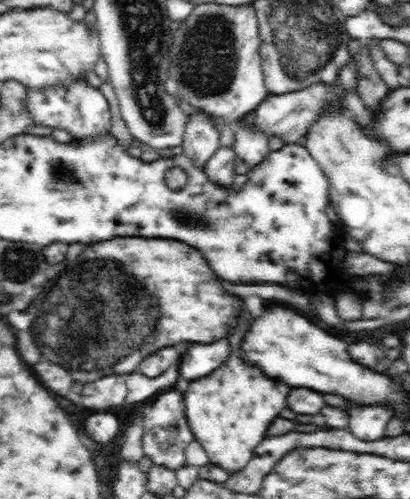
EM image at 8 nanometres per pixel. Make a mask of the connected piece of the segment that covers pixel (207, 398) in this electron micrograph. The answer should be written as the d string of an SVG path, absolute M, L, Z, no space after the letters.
M243 331L231 335L233 353L223 367L217 367L203 379L190 381L189 389L184 393L185 413L194 439L204 447L209 462L230 475L241 471L251 461L255 447L267 436L273 419L283 415L281 411L289 395L287 385L279 385L257 367L249 367L237 357L235 349L241 337Z

